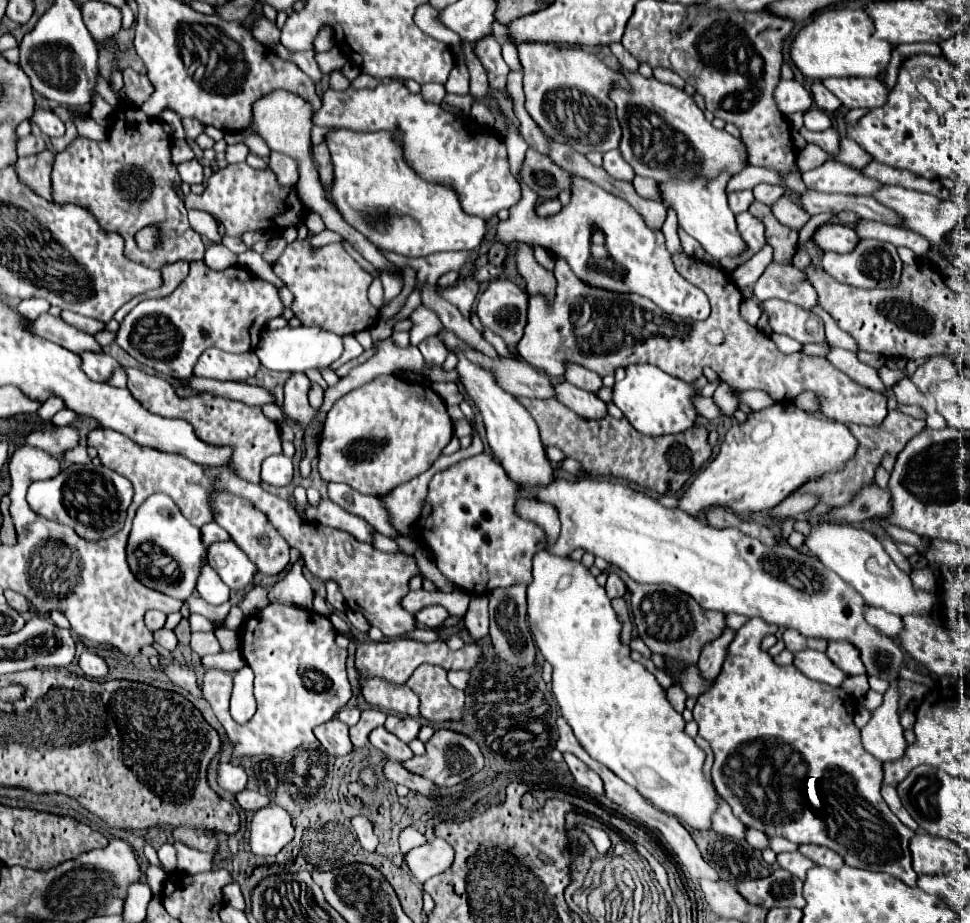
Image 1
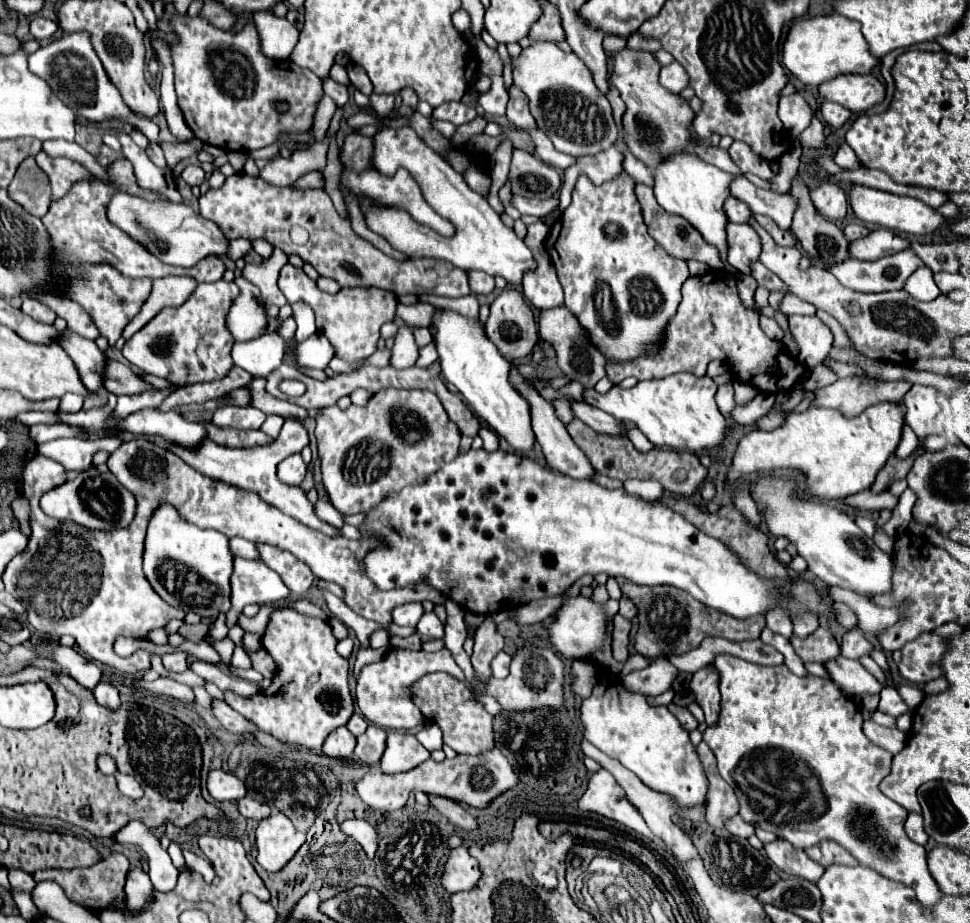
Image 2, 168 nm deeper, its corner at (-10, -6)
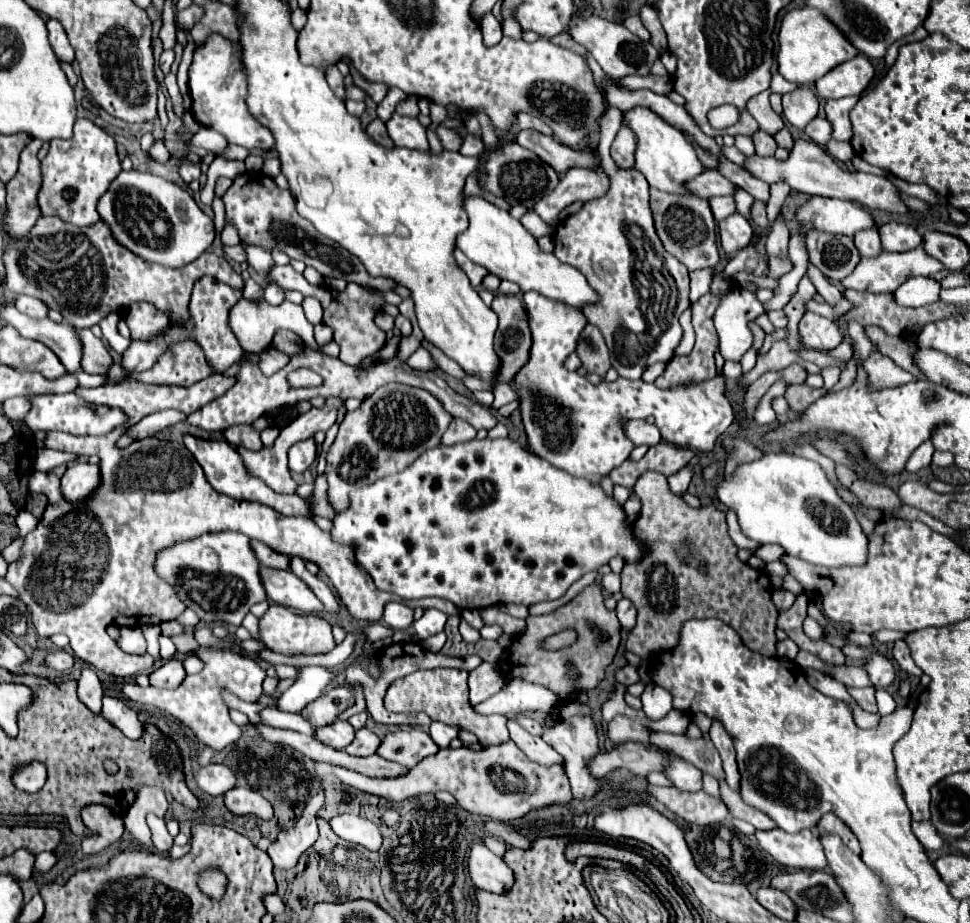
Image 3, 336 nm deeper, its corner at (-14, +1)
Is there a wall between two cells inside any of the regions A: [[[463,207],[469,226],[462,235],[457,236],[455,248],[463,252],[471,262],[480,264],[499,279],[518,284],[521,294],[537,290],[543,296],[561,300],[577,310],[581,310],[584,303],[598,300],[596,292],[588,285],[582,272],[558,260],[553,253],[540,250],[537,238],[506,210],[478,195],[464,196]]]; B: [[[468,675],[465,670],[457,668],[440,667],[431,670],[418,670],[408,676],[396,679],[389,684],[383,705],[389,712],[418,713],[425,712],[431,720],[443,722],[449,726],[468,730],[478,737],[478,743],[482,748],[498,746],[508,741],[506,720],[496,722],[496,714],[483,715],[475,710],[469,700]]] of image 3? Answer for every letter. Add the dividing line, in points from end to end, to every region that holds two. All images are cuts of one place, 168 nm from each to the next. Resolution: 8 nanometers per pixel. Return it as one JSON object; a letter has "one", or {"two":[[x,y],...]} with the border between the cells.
{"A":"one","B":"one"}

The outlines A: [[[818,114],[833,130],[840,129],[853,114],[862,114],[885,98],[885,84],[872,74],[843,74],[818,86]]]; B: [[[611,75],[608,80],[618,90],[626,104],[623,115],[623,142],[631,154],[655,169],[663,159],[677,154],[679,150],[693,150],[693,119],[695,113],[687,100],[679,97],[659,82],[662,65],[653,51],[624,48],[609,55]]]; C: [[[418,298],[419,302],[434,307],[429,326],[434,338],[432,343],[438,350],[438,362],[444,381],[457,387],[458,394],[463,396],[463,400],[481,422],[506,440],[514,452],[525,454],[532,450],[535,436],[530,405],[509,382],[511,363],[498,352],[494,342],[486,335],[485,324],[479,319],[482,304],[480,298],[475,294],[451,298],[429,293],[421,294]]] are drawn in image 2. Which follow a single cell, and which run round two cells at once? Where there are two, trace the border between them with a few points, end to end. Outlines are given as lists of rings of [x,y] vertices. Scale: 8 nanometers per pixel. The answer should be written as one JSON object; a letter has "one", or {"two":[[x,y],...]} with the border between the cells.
{"A":{"two":[[820,101],[832,100],[842,104],[853,113]]},"B":"one","C":{"two":[[434,307],[443,306],[451,308],[465,316],[478,319]]}}

